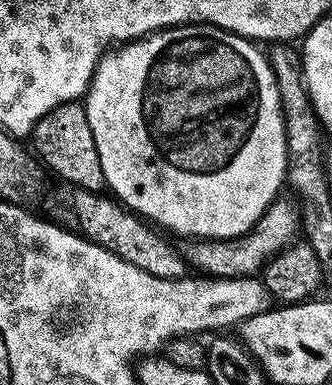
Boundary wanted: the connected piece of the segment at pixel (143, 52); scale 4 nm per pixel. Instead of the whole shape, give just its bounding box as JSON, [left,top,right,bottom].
[83,25,289,239]

